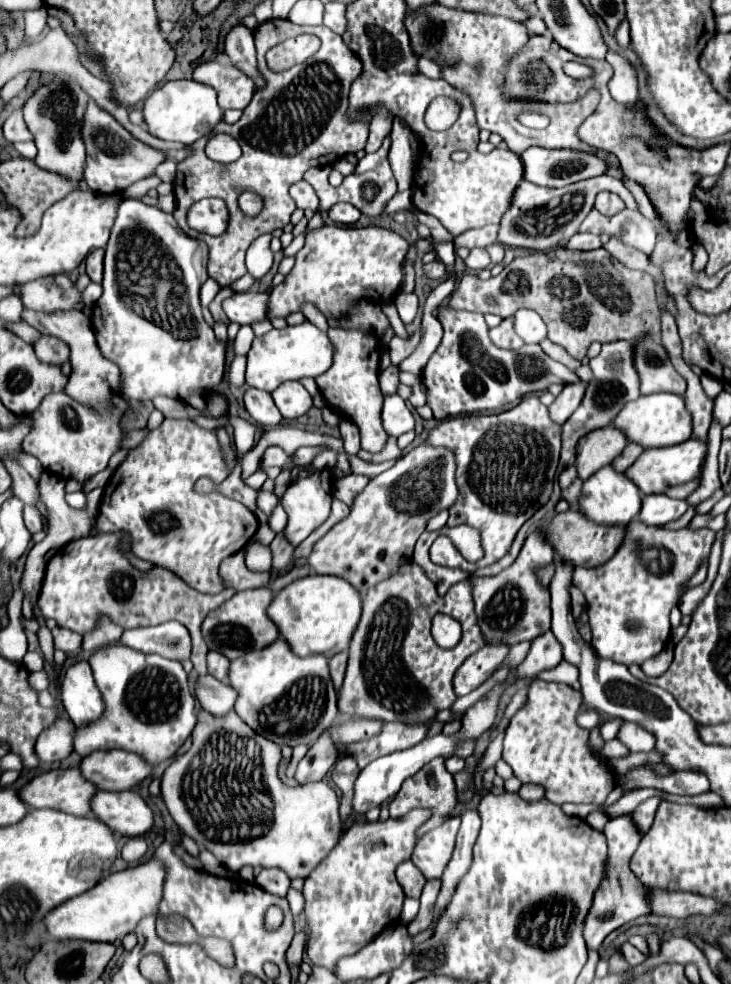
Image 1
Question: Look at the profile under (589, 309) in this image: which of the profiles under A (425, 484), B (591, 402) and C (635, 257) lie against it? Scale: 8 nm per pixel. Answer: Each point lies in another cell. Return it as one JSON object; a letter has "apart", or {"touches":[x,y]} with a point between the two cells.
{"A":"apart","B":{"touches":[619,340]},"C":{"touches":[620,262]}}

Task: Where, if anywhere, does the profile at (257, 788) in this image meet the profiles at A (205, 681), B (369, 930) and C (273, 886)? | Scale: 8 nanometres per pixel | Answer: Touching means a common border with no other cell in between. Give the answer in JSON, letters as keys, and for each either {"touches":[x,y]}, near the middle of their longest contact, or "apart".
{"A":{"touches":[214,714]},"B":{"touches":[326,856]},"C":{"touches":[277,868]}}

